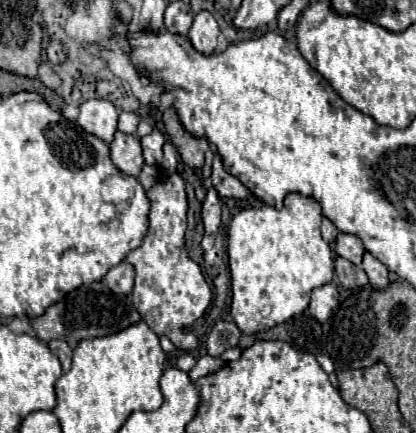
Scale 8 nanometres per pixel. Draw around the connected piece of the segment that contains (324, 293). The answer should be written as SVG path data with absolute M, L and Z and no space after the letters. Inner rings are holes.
M328 282L328 284L312 290L312 300L310 300L308 310L318 322L324 322L324 320L328 320L328 316L336 304L338 304L338 288L334 282Z

